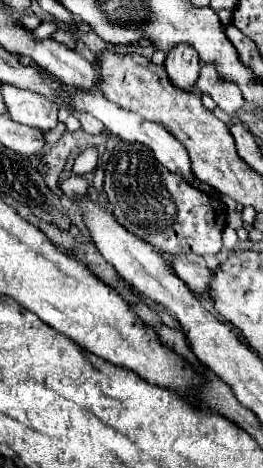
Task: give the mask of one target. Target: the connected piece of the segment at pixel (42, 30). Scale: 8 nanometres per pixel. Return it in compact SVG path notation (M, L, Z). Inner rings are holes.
M41 22L35 30L31 30L29 34L33 36L33 38L49 38L53 32L55 32L55 24L53 22Z

